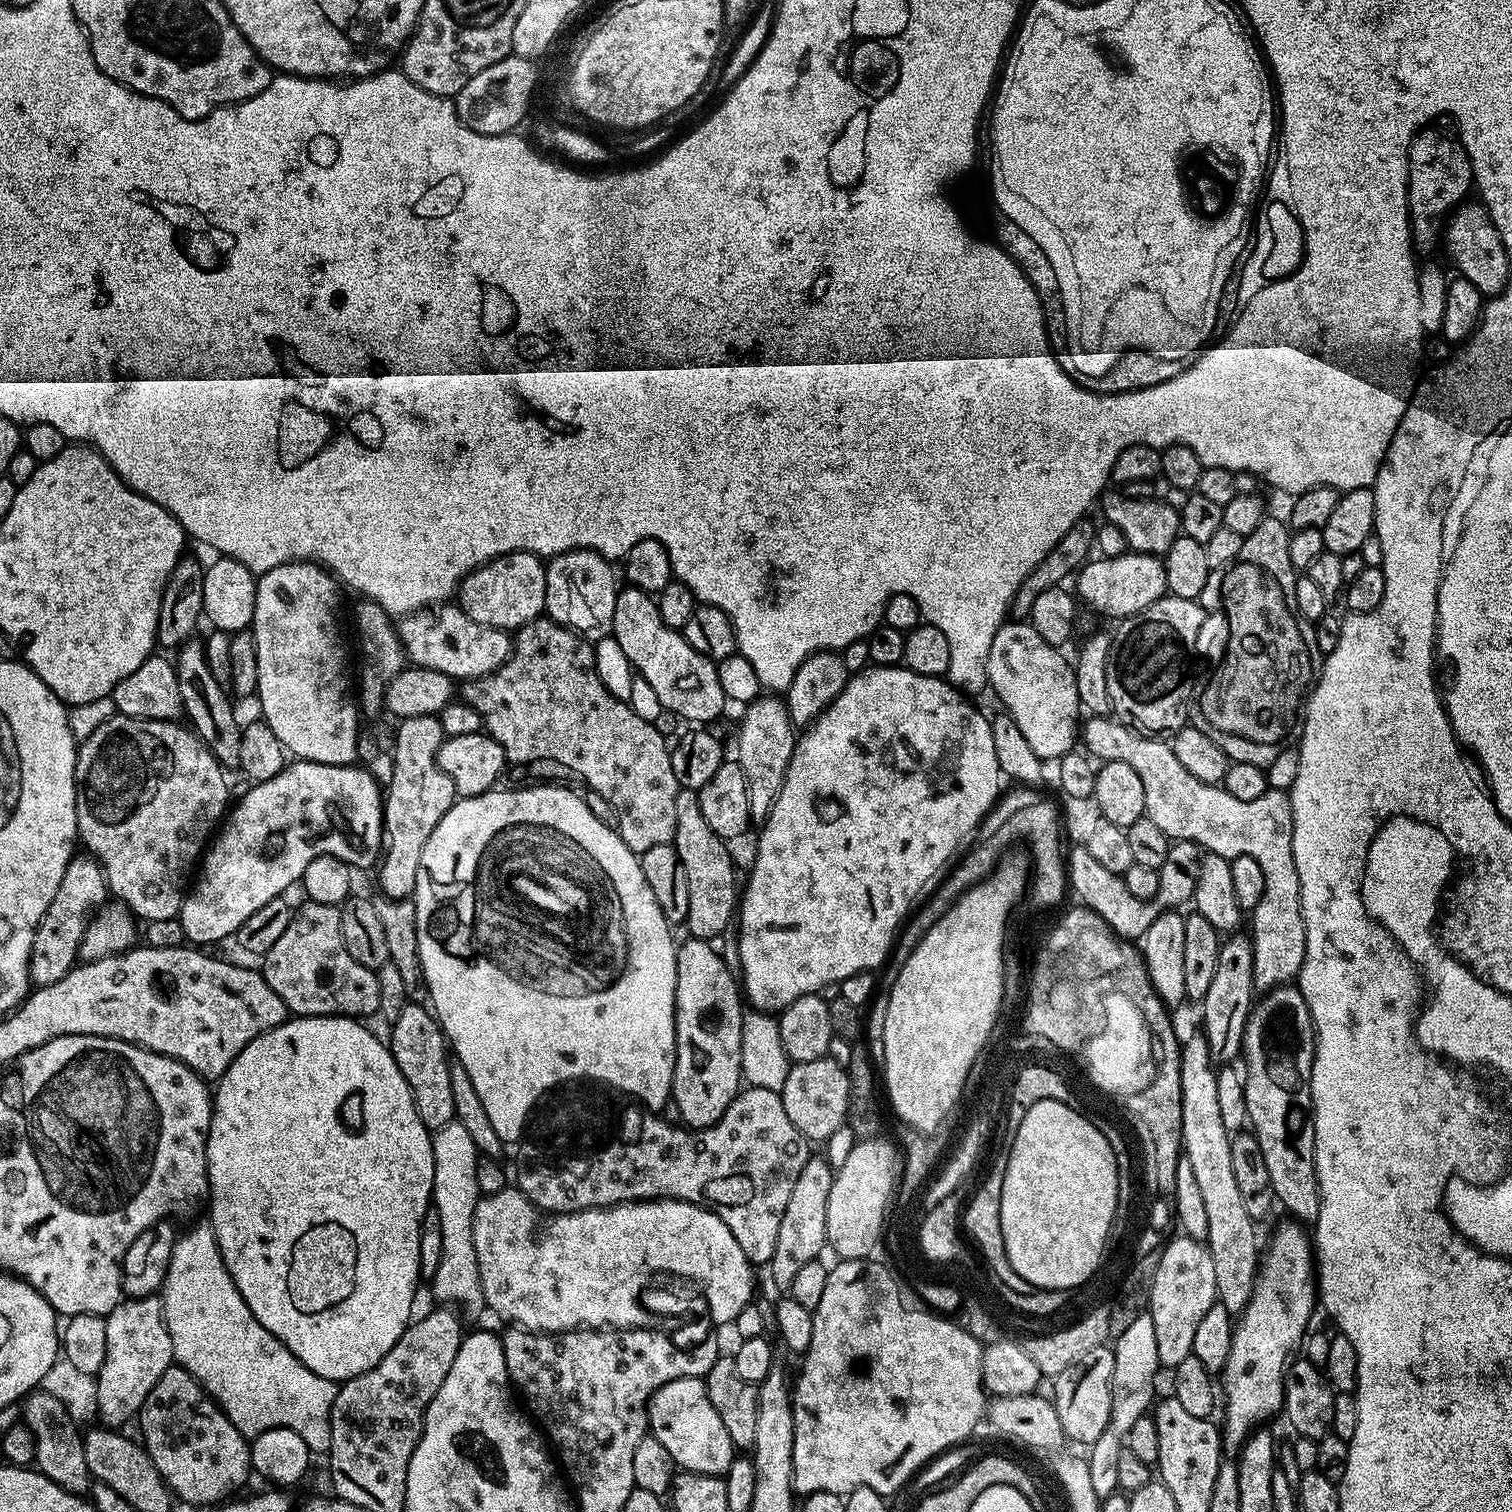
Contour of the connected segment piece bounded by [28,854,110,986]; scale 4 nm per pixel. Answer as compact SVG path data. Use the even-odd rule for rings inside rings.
M88 854L73 856L62 878L62 886L58 894L54 894L54 902L50 902L50 910L46 910L36 931L32 957L28 963L28 974L33 985L58 982L77 963L80 943L84 931L88 929L88 921L109 896L108 883L104 880L104 869L98 861L93 860Z

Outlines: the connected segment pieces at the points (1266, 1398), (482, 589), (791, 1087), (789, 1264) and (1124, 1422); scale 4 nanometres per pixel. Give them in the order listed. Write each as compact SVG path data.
M1288 1222L1276 1228L1276 1237L1266 1244L1256 1277L1256 1285L1248 1305L1239 1313L1232 1329L1230 1358L1222 1373L1222 1452L1225 1457L1239 1457L1240 1450L1253 1431L1261 1427L1263 1420L1279 1413L1284 1406L1284 1379L1293 1360L1297 1359L1302 1345L1310 1331L1308 1323L1312 1320L1312 1311L1318 1308L1318 1276L1314 1271L1314 1244L1304 1233L1305 1225L1300 1222Z
M511 552L494 558L461 580L458 606L482 626L518 630L523 624L541 619L546 602L545 567L545 561L535 552Z
M826 1055L814 1062L793 1063L786 1074L785 1085L779 1091L790 1122L794 1122L810 1142L827 1142L834 1130L845 1127L848 1118L848 1069L841 1061L839 1064L832 1059L831 1055Z
M809 1155L806 1166L802 1166L802 1174L798 1174L798 1182L794 1182L794 1191L790 1193L790 1202L786 1202L786 1210L782 1214L782 1222L778 1222L778 1242L774 1242L774 1250L770 1254L772 1260L768 1264L768 1272L778 1287L791 1289L794 1278L802 1271L806 1262L817 1259L820 1251L825 1251L828 1243L826 1234L826 1206L830 1202L830 1190L834 1170L823 1155Z
M1142 1314L1134 1318L1134 1322L1126 1326L1125 1332L1115 1337L1111 1349L1114 1354L1114 1378L1110 1398L1110 1422L1106 1430L1102 1430L1102 1438L1094 1441L1086 1452L1094 1493L1101 1498L1112 1496L1120 1488L1118 1458L1121 1452L1125 1451L1126 1434L1130 1434L1130 1426L1134 1426L1140 1416L1149 1415L1157 1399L1156 1375L1162 1372L1162 1365L1158 1358L1158 1341L1154 1334L1152 1315Z

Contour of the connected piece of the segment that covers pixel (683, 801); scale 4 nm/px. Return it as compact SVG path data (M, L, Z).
M681 788L678 802L674 802L678 809L678 822L676 823L676 839L674 841L678 850L678 858L686 870L686 882L690 882L690 910L687 922L690 928L691 939L715 941L715 936L720 936L728 928L728 923L733 923L738 912L738 884L736 888L736 864L732 861L732 852L729 845L714 830L710 830L710 822L702 815L700 797L695 788Z

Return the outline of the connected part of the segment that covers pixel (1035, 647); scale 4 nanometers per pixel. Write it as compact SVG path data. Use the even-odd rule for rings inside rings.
M1005 622L994 634L994 646L990 646L988 655L988 682L991 691L996 691L998 699L1004 703L1003 711L1018 722L1018 730L1030 742L1030 750L1045 762L1073 751L1078 744L1078 725L1082 720L1082 709L1076 685L1076 669L1063 656L1061 649L1055 644L1046 642L1038 630L1034 630L1028 622Z

